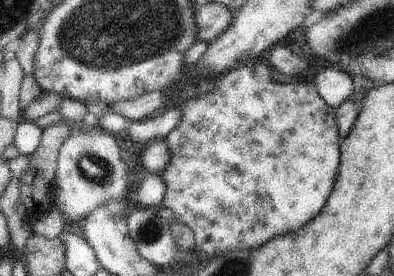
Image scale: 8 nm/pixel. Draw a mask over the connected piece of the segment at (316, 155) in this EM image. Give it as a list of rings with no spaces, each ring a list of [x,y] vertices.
[[[256,60],[236,66],[234,69],[215,77],[213,79],[215,85],[211,89],[199,95],[192,93],[177,105],[181,114],[180,120],[164,139],[168,150],[171,150],[171,162],[168,162],[161,175],[166,190],[159,206],[160,208],[170,208],[174,212],[176,220],[190,228],[195,234],[197,248],[213,257],[222,255],[225,251],[246,250],[246,248],[262,246],[264,242],[268,242],[270,238],[274,238],[278,234],[298,230],[300,226],[310,222],[310,218],[314,218],[322,210],[328,194],[332,192],[332,184],[334,184],[336,174],[338,174],[342,140],[338,136],[338,126],[336,126],[337,110],[326,104],[312,80],[298,80],[288,82],[288,84],[280,83],[272,79],[273,69],[272,66],[264,64],[263,61]]]

